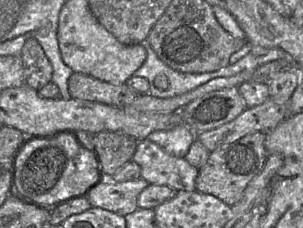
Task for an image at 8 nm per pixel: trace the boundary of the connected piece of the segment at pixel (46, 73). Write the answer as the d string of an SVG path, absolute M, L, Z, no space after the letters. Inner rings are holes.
M28 39L21 51L24 66L24 83L39 90L51 82L53 68L42 46L35 39Z

